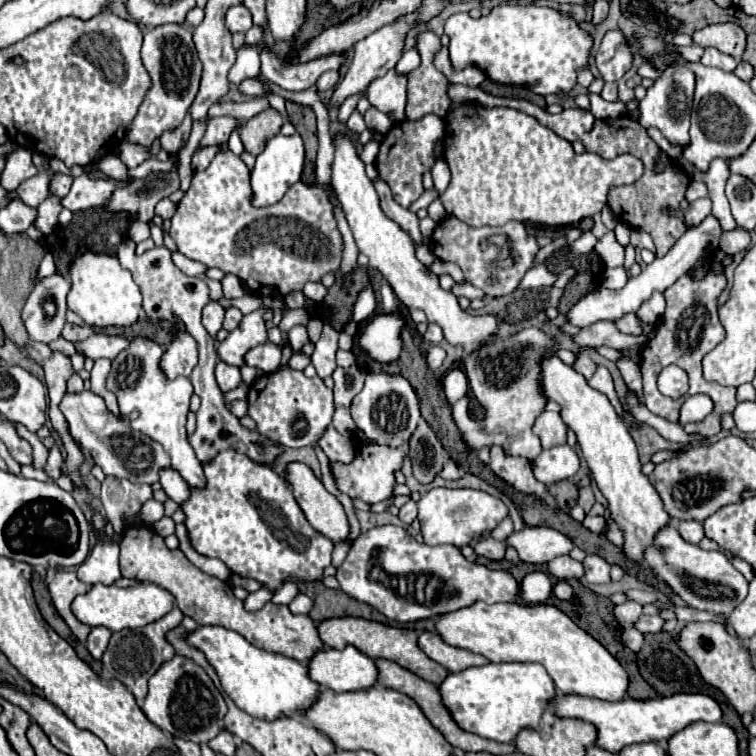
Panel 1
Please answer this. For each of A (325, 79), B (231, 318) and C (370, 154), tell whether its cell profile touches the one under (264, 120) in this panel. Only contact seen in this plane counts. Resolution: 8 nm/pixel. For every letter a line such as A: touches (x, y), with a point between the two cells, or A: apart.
A: apart
B: apart
C: apart

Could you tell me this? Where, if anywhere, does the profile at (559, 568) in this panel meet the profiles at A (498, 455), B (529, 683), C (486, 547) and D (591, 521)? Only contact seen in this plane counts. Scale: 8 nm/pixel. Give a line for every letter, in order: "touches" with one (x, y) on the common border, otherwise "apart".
A: apart
B: apart
C: apart
D: apart

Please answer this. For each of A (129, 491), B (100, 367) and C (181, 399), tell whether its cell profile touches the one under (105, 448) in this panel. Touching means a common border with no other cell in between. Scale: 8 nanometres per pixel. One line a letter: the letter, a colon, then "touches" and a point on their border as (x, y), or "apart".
A: touches (128, 479)
B: touches (105, 404)
C: touches (148, 437)

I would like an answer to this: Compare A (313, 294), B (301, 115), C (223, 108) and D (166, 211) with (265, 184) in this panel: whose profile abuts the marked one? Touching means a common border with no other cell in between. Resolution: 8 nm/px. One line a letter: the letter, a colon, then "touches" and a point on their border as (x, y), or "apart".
A: apart
B: touches (304, 153)
C: apart
D: apart

